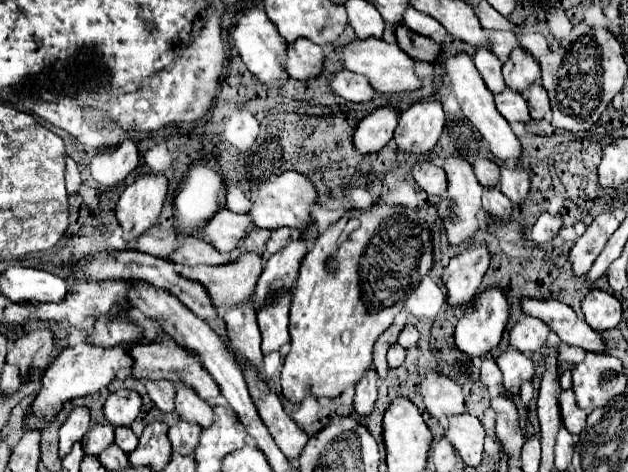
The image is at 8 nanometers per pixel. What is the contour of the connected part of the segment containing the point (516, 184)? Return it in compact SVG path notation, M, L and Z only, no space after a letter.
M518 165L516 167L500 167L498 187L500 187L500 191L504 191L504 195L508 199L512 199L514 205L522 203L530 189L530 173Z

